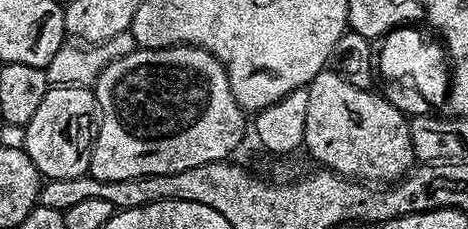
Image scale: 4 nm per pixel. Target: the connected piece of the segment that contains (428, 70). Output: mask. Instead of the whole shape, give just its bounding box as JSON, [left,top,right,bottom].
[375,26,451,105]

